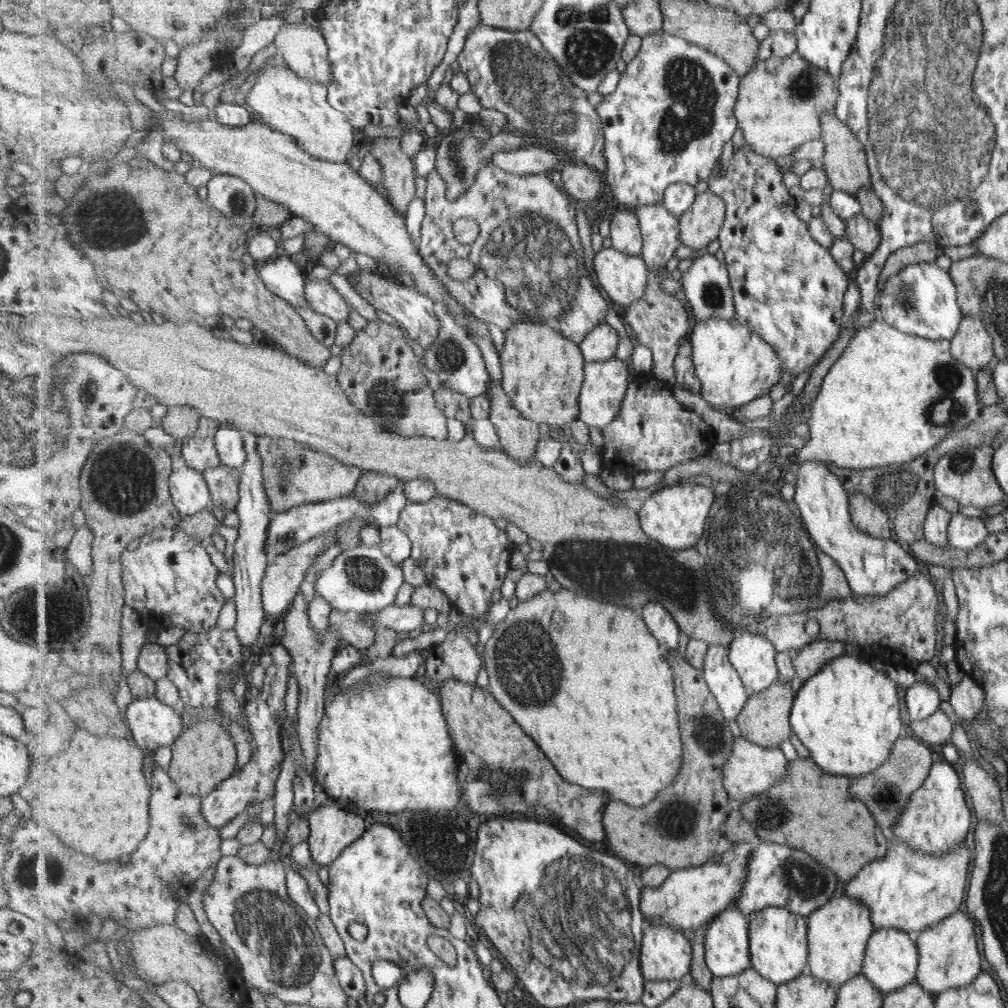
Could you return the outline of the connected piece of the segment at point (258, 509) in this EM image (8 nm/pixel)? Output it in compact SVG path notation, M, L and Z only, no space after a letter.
M243 432L247 460L241 469L240 501L238 504L239 537L235 542L233 554L233 584L235 585L234 601L237 603L237 631L240 641L244 644L245 651L257 642L261 634L263 620L266 620L265 607L263 604L262 582L270 563L266 544L268 530L274 512L272 510L269 493L263 484L263 459L258 449L258 435L253 432Z

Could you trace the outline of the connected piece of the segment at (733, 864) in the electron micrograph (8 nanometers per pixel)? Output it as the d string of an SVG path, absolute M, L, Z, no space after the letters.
M749 842L737 843L731 850L724 849L720 859L696 865L690 868L677 869L672 872L661 887L642 889L641 910L651 924L660 922L670 924L691 939L693 934L706 924L710 924L720 913L729 908L736 908L743 885L749 877L750 856L756 845Z

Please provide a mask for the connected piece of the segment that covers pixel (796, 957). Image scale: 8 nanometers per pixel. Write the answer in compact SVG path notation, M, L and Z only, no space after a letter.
M779 907L764 908L752 912L750 919L750 952L752 967L767 980L781 986L808 971L809 942L808 919L793 914L789 909Z

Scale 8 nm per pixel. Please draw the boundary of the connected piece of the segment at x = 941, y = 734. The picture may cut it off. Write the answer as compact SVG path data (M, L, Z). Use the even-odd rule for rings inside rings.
M939 708L927 719L907 723L908 733L929 744L941 744L949 741L952 730L952 716L944 708Z

